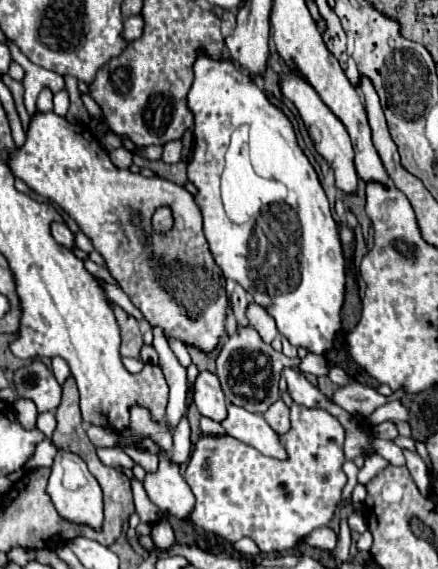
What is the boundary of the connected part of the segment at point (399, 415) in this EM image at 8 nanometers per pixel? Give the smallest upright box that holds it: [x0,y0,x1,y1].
[368,401,410,425]

